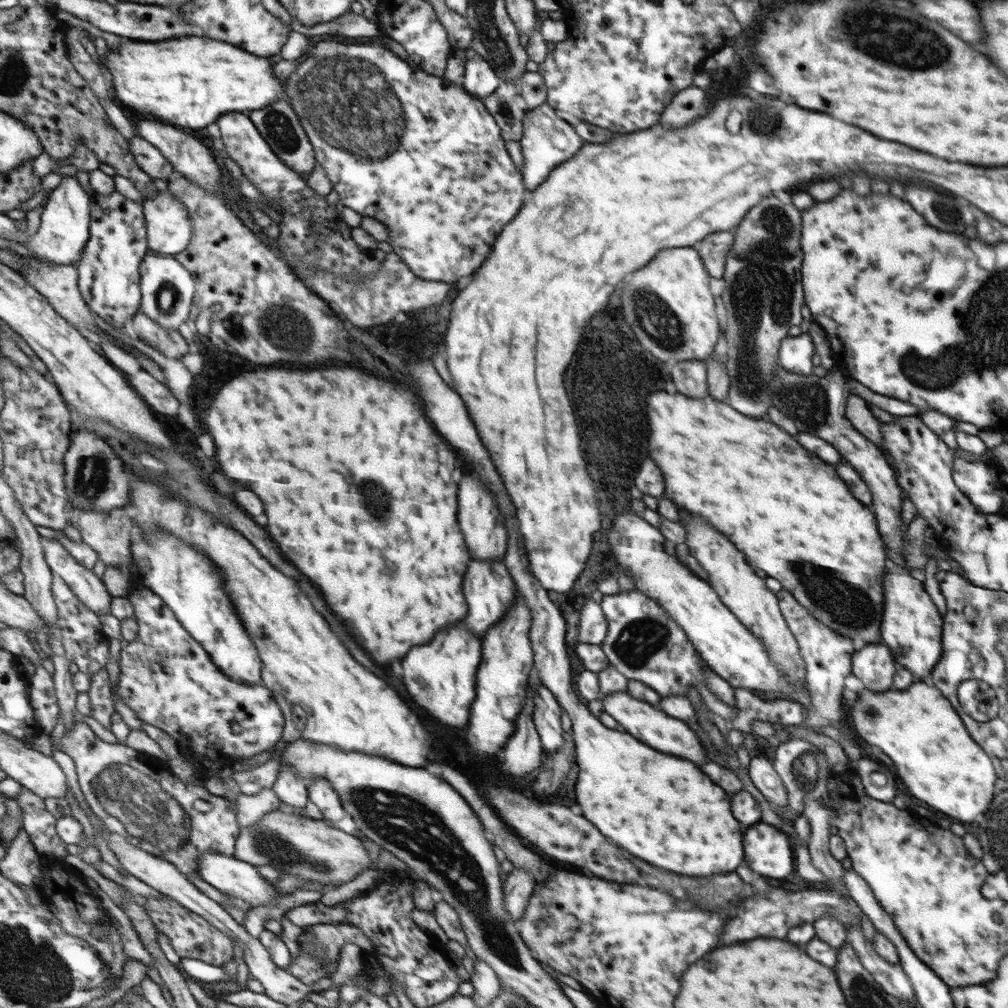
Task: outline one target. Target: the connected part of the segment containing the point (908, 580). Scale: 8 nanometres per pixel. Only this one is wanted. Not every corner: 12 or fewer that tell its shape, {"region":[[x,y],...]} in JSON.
{"region":[[906,568],[884,574],[884,642],[914,676],[942,656],[942,618]]}

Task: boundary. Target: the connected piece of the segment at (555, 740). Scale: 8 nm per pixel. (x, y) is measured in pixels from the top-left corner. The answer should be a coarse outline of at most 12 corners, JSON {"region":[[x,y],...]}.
{"region":[[538,685],[533,722],[544,752],[564,744],[556,697]]}

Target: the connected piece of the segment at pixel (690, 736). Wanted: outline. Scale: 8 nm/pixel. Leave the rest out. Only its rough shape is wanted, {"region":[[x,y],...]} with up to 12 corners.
{"region":[[627,692],[601,695],[604,710],[652,748],[706,764],[686,722]]}

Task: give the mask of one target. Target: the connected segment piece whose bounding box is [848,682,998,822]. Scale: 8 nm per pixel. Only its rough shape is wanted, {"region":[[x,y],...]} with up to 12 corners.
{"region":[[934,684],[865,688],[857,734],[962,822],[998,780]]}

